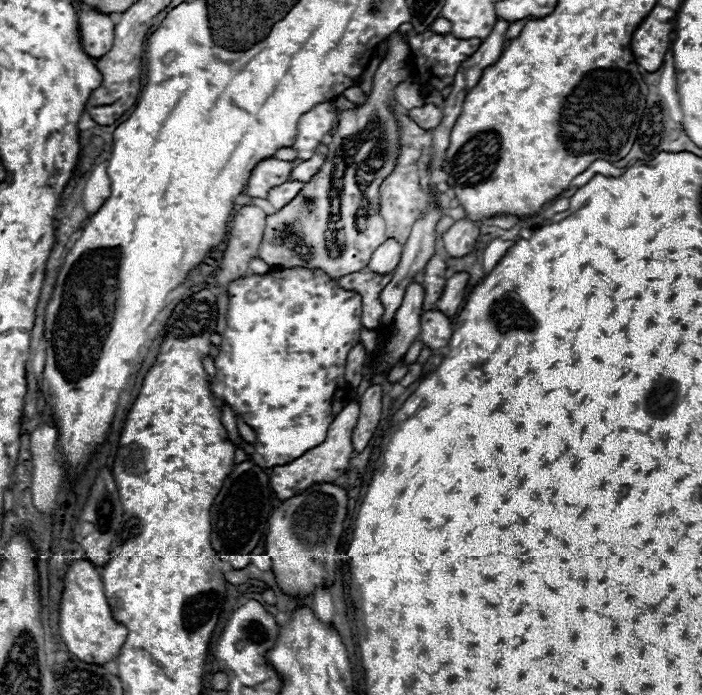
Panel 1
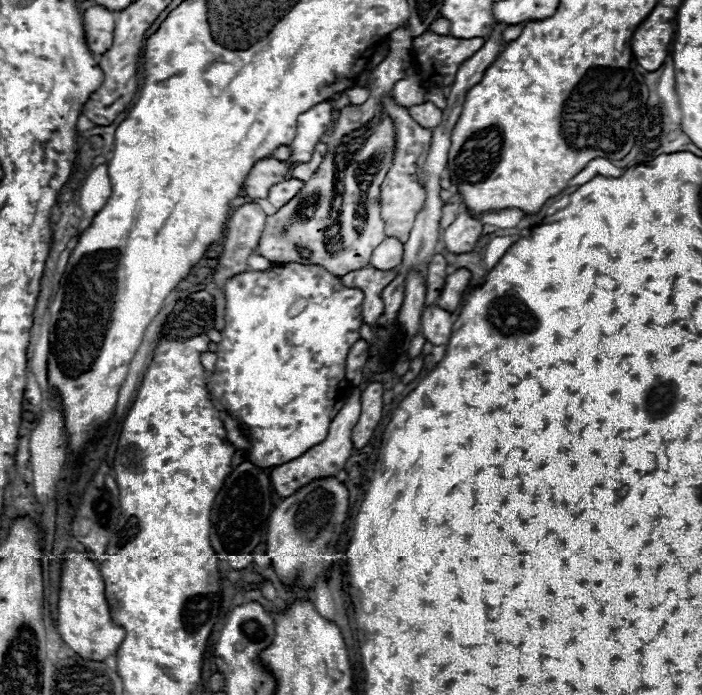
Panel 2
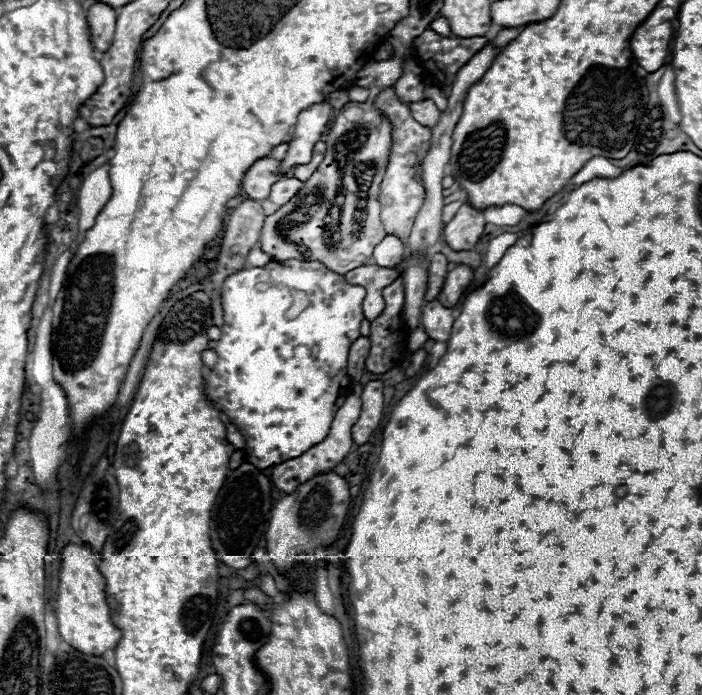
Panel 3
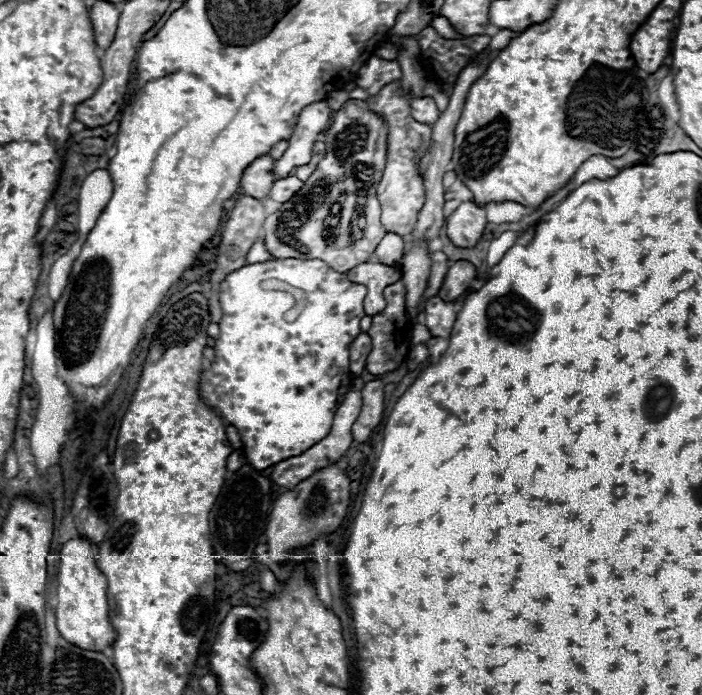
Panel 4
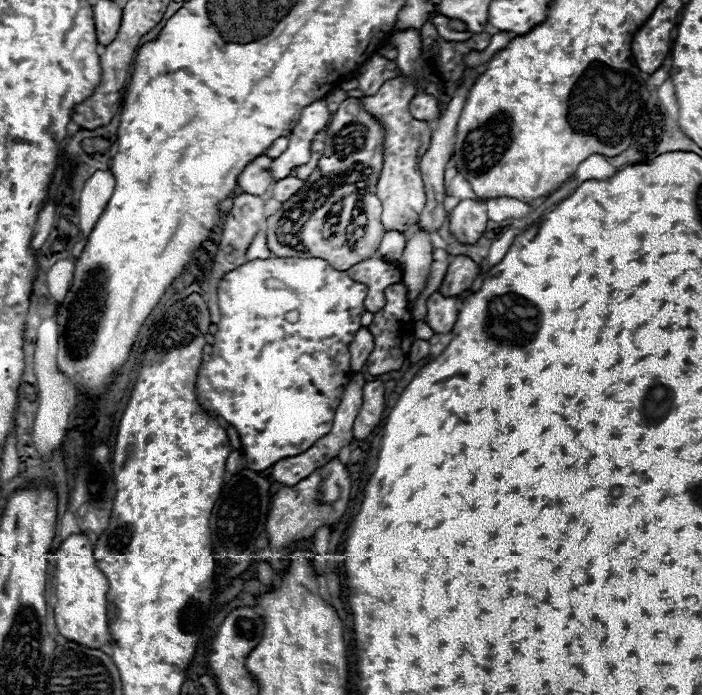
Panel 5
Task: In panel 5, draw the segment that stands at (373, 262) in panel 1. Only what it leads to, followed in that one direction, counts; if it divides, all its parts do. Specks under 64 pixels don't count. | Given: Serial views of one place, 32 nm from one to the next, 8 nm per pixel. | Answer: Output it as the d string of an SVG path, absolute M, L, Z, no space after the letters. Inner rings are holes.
M386 232L378 250L376 250L376 256L382 258L384 262L396 262L400 260L402 252L404 252L404 236L400 232Z

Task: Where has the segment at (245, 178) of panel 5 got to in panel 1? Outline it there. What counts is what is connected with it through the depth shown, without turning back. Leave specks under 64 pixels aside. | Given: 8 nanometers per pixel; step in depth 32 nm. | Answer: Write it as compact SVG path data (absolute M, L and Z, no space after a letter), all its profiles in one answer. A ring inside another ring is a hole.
M278 158L262 160L252 170L252 176L248 178L246 194L252 198L266 198L270 188L274 188L276 184L284 184L284 180L290 180L292 168L294 168L294 162L286 162Z

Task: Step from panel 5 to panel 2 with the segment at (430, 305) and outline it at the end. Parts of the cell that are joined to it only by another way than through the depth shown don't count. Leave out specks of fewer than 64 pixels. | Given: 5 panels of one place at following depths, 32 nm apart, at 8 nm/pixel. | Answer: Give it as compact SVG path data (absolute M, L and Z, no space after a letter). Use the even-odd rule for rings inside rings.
M438 306L424 308L422 312L422 336L434 346L446 346L452 334L454 316Z

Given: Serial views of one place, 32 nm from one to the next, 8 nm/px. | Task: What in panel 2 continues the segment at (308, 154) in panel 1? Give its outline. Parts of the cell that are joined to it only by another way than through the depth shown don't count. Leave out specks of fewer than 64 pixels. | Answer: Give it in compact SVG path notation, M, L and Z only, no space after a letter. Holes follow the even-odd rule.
M316 104L300 116L296 128L296 140L290 144L292 158L288 162L308 162L320 138L334 126L334 108L332 104Z

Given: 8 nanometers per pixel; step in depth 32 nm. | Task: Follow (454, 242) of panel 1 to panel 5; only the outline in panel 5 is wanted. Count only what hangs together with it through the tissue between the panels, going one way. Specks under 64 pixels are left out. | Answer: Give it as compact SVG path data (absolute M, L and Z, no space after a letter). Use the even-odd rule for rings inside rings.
M462 200L450 214L450 234L462 244L476 244L488 222L486 202Z

